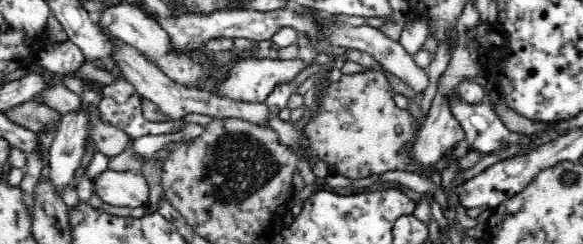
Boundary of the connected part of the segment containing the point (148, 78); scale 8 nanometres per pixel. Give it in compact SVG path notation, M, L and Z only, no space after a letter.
M100 27L101 32L107 36L107 40L111 42L111 58L117 65L123 79L131 82L135 86L138 95L145 100L159 106L159 109L165 115L173 118L173 120L181 120L187 114L197 113L207 115L210 118L236 118L243 119L261 126L268 126L267 119L269 119L269 109L265 103L263 104L249 104L246 102L237 102L237 100L229 100L227 98L211 95L206 90L198 91L197 88L187 88L181 84L177 84L167 77L165 73L161 72L153 62L149 60L138 49L128 45L122 39L116 38L110 34L106 27Z

